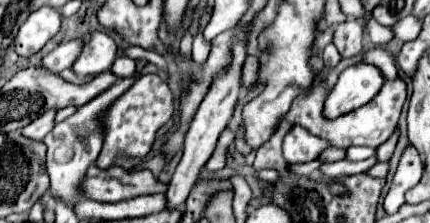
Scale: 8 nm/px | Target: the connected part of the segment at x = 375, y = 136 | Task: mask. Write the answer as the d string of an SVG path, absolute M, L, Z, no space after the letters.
M312 56L310 60L310 68L312 68L312 74L314 74L314 84L304 90L302 94L298 94L292 102L292 108L286 112L286 116L276 124L276 128L288 120L290 124L300 124L304 126L310 134L330 142L330 146L334 148L342 148L346 150L348 146L372 146L372 148L378 148L380 144L384 144L396 130L396 124L398 124L398 118L400 118L400 112L402 112L402 104L406 100L406 84L404 80L386 80L380 94L374 96L368 104L360 106L358 110L352 110L344 116L338 116L338 118L326 118L324 116L324 100L326 100L326 82L322 78L322 58L320 56Z

